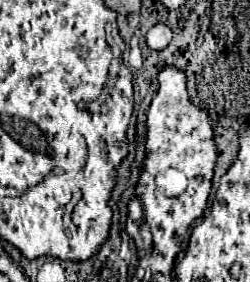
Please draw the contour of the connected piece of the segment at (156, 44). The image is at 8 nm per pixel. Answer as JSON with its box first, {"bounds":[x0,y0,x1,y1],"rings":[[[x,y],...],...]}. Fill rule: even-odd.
{"bounds":[147,23,173,51],"rings":[[[157,23],[147,33],[147,45],[151,49],[155,49],[155,51],[161,51],[161,49],[165,49],[169,45],[171,37],[173,37],[171,27],[167,23]]]}

